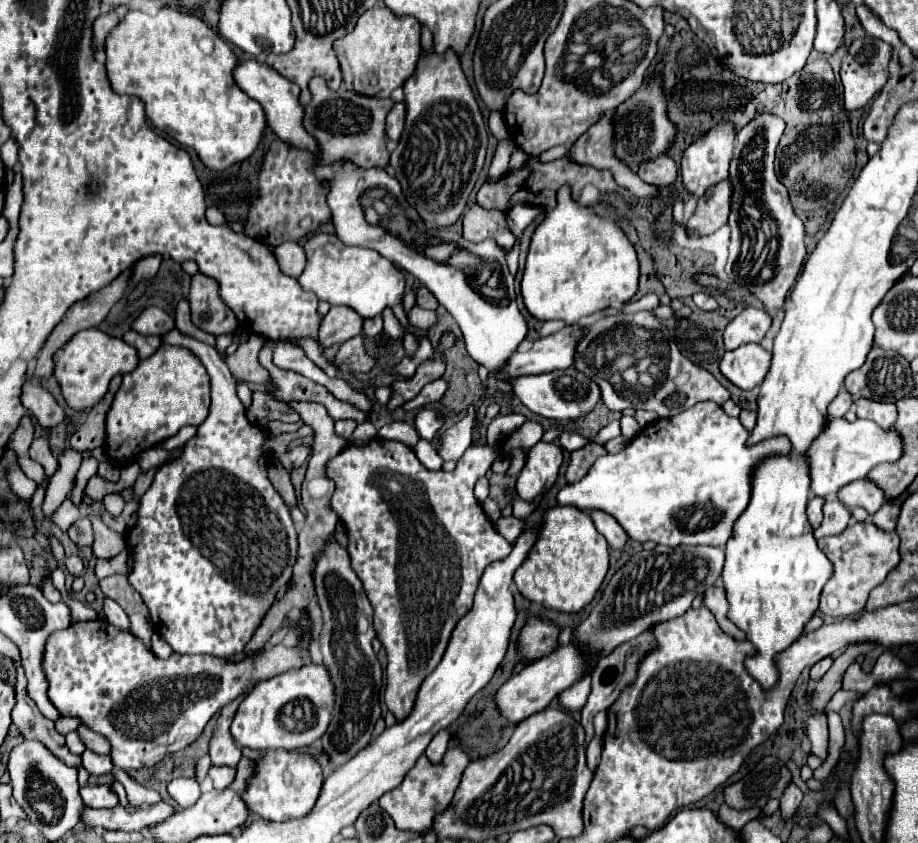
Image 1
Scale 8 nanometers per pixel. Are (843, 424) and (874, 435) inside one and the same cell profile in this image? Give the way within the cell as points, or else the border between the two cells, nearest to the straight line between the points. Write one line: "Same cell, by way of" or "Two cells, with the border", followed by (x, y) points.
Same cell, by way of (852, 447)

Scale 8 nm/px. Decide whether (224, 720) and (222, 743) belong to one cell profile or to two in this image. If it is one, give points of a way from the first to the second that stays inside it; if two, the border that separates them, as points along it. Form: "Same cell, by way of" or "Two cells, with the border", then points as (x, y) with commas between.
Same cell, by way of (222, 732)

